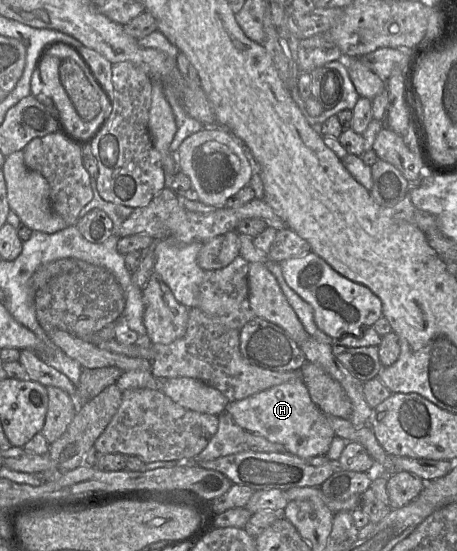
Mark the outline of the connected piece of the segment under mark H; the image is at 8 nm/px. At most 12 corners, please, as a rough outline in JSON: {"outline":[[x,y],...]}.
{"outline":[[301,378],[225,410],[246,432],[301,458],[335,436]]}

